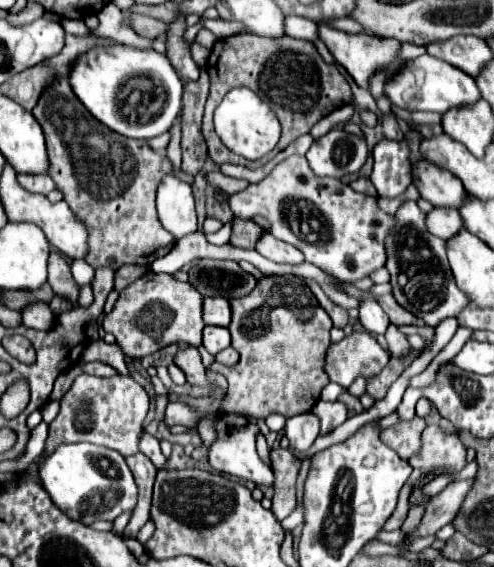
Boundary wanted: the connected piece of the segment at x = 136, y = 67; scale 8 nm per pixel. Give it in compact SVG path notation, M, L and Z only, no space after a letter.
M131 46L93 48L73 62L71 86L83 106L107 128L127 138L155 138L171 128L181 110L183 84L169 58Z

